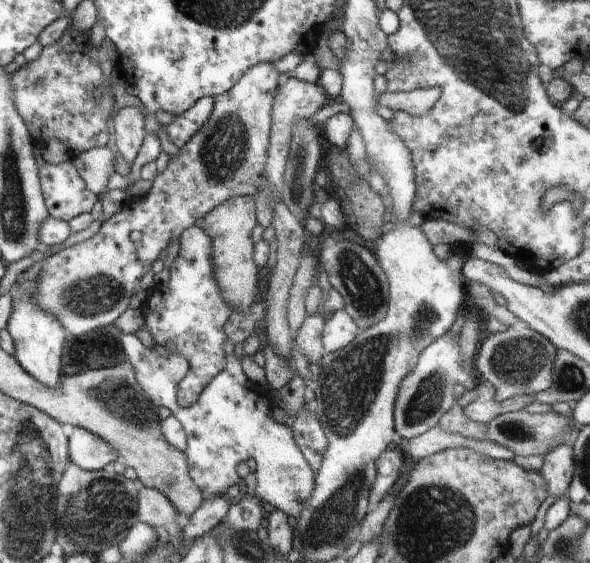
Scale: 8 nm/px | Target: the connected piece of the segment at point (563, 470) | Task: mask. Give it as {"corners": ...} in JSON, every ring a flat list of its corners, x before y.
{"corners":[[562,443,544,455,541,471,548,487,548,496,564,498,568,494,574,475,574,449,572,443]]}

